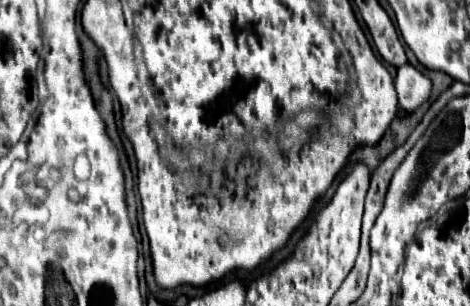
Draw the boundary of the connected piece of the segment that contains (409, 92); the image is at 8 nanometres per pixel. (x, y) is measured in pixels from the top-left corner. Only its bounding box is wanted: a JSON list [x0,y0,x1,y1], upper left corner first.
[394,62,432,112]

